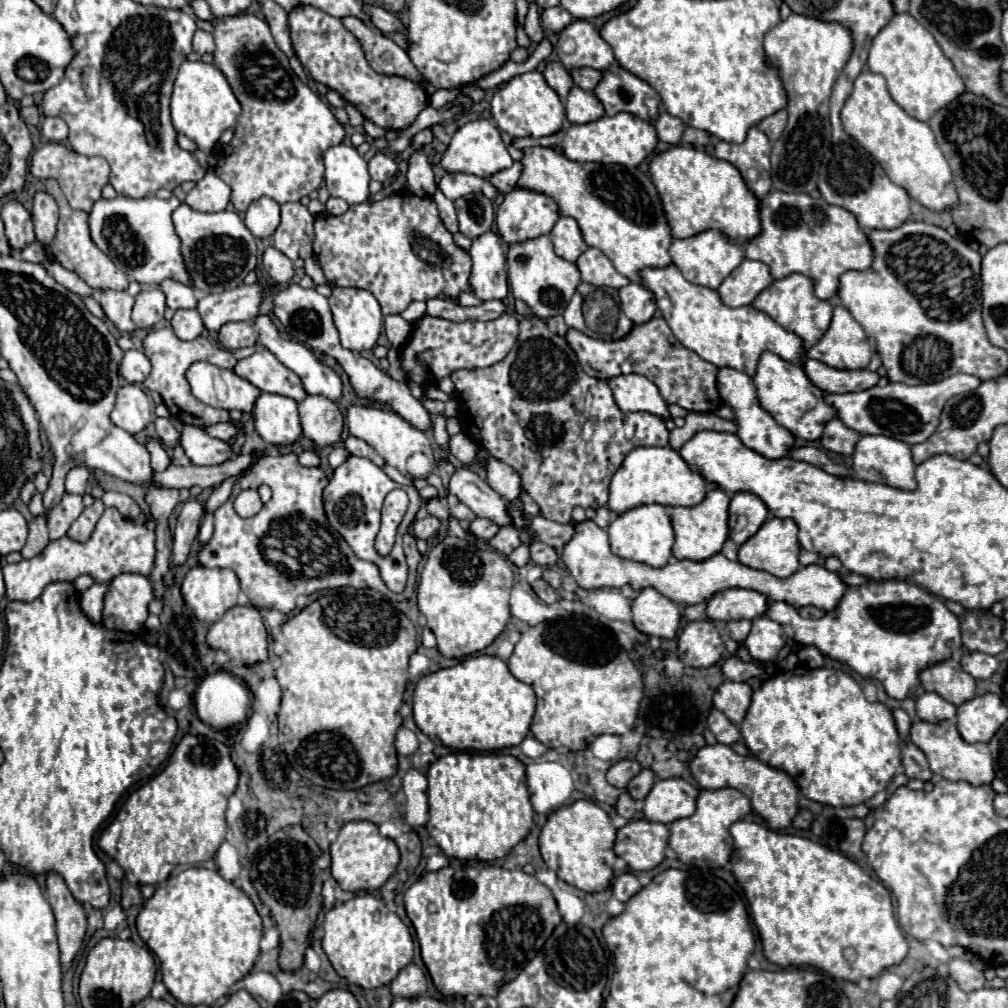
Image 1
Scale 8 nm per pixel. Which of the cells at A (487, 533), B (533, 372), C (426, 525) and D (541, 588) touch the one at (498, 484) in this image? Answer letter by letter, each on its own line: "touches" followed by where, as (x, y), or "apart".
A: apart
B: touches (512, 467)
C: apart
D: apart

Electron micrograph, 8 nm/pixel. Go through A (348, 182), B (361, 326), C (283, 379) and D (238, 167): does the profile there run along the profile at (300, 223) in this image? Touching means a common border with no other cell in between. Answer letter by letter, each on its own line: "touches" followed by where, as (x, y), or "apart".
A: apart
B: apart
C: apart
D: touches (290, 201)

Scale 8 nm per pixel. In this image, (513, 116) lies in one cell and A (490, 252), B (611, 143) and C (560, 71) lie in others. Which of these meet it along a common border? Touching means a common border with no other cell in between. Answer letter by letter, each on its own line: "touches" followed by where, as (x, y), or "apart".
A: apart
B: touches (540, 136)
C: touches (551, 86)

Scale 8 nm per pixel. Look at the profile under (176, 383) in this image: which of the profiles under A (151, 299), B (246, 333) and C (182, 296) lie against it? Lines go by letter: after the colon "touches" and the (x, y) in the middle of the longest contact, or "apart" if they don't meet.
A: touches (152, 328)
B: touches (223, 347)
C: apart

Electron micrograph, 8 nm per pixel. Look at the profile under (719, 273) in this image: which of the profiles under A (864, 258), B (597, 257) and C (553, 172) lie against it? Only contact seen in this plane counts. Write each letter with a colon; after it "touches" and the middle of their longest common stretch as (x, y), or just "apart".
A: touches (743, 251)
B: apart
C: touches (668, 252)

